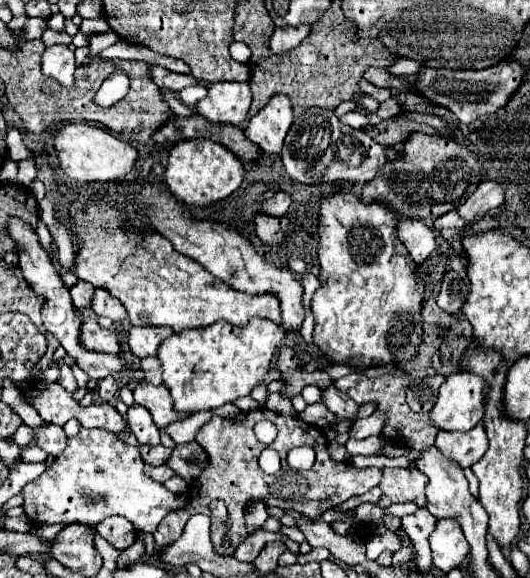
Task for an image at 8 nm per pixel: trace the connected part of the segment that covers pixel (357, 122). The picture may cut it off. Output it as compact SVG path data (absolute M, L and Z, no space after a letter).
M345 113L341 117L341 122L349 127L353 127L353 129L367 129L369 127L367 115L361 115L361 113Z

